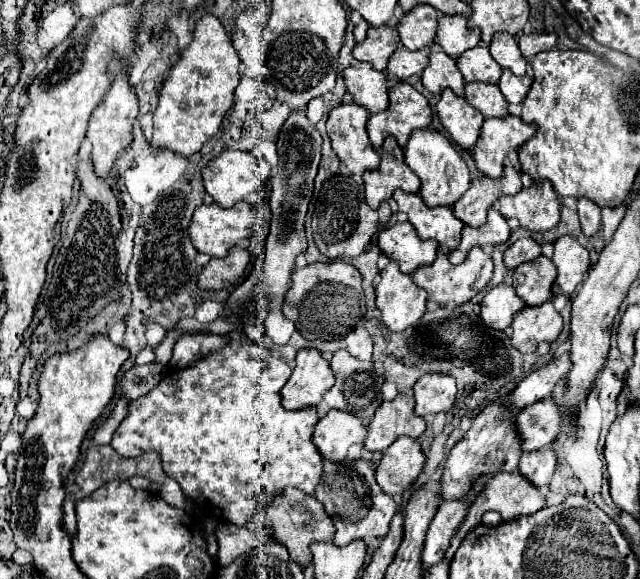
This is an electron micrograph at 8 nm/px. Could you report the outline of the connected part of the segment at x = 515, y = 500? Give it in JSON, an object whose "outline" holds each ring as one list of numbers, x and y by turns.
{"outline":[[497,472,495,476,491,476,491,478,487,480,487,484,483,486,481,494,479,494,477,500,473,502,473,506,471,506,471,510,469,510,465,522,463,522,461,528,457,530,457,536,451,540,451,546,449,546,449,550,447,550,445,556,451,558,451,556,457,552,467,532,469,532,471,528,475,528,475,526,481,524,481,516,483,516,487,510,497,510,497,512,503,516,503,520,515,520,515,518,519,518,519,516,523,516,523,514,533,514,533,512,537,512,537,510,541,510,541,508,545,508,545,506,547,506,547,502,545,502,543,490,541,490,541,488,535,488,535,484,531,484,527,478,519,476,519,472,511,472,511,474,509,474,509,472]]}

